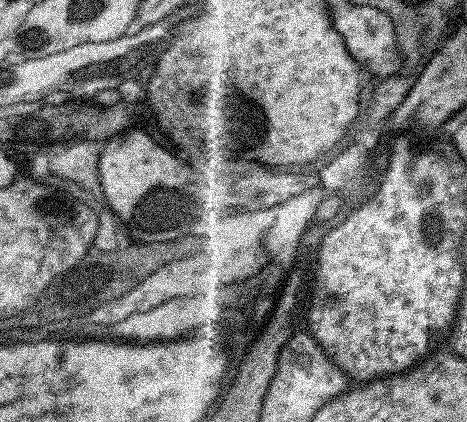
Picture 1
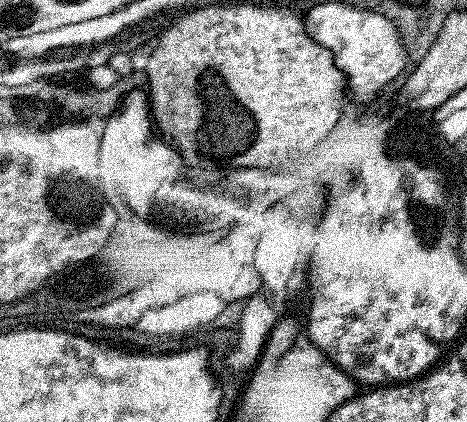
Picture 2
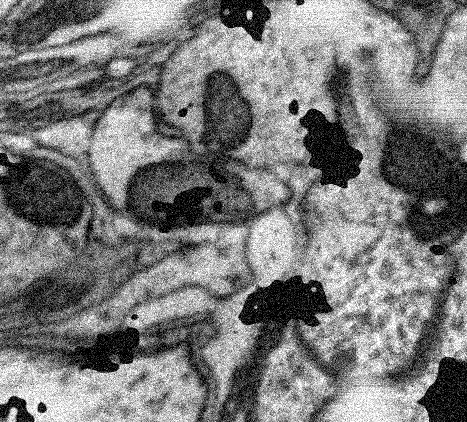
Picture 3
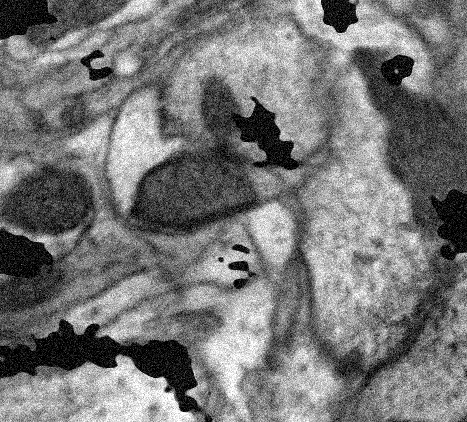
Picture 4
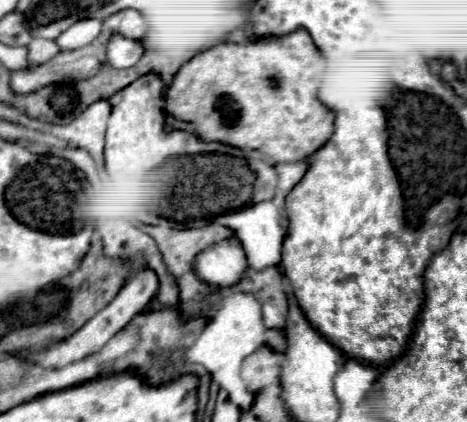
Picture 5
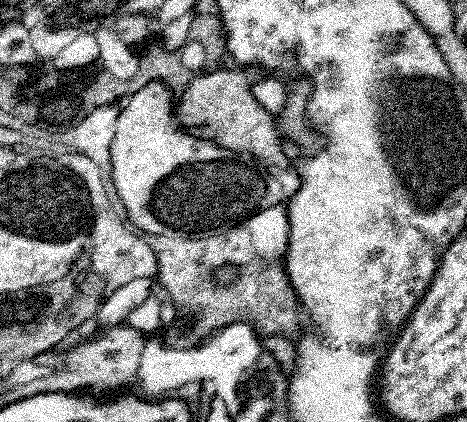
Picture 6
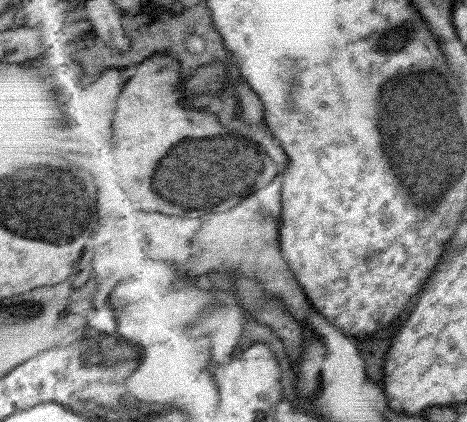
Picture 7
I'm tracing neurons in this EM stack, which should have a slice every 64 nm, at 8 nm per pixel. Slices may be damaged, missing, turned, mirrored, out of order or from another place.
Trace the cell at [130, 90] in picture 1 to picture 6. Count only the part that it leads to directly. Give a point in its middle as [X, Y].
[123, 63]

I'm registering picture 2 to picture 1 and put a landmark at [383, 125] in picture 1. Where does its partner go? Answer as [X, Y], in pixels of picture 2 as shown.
[370, 123]

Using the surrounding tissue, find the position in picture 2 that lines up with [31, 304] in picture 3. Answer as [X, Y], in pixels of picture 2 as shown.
[42, 296]

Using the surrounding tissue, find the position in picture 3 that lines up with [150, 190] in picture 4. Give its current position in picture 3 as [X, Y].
[145, 185]

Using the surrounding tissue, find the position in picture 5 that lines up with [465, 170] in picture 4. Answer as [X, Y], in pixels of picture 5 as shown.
[463, 161]

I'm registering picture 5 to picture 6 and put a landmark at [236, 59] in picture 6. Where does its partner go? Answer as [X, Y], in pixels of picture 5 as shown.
[243, 46]

